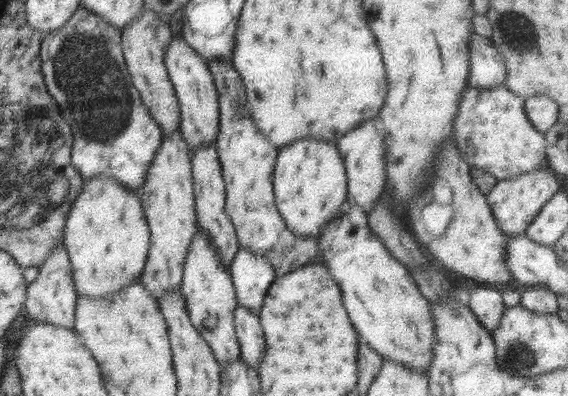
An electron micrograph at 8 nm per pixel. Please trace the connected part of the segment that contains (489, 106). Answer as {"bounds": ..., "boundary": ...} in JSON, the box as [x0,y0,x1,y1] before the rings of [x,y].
{"bounds":[452,85,549,180],"boundary":[[[498,85],[490,89],[478,89],[466,86],[464,93],[462,93],[462,99],[460,99],[460,105],[458,105],[458,111],[456,111],[456,117],[454,117],[454,121],[452,121],[452,130],[454,130],[453,138],[457,142],[457,147],[460,151],[460,155],[462,155],[462,159],[464,159],[464,161],[466,161],[472,167],[478,167],[488,171],[488,173],[494,175],[496,178],[498,178],[498,180],[512,179],[512,177],[516,177],[520,175],[520,173],[532,171],[532,169],[538,169],[538,167],[548,168],[549,162],[547,160],[547,154],[545,151],[544,133],[536,130],[536,127],[530,122],[530,119],[528,119],[526,116],[524,104],[525,98],[508,90],[505,85]]]}

